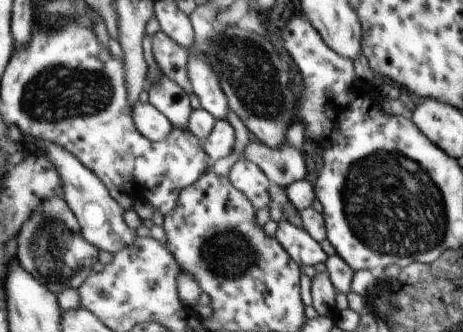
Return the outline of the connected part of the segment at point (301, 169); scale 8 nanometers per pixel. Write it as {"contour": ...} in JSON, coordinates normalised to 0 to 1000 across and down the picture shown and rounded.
{"contour":[[[540,419],[514,473],[557,497],[587,554],[598,554],[607,566],[665,530],[652,446],[624,437],[581,446],[566,428]]]}

